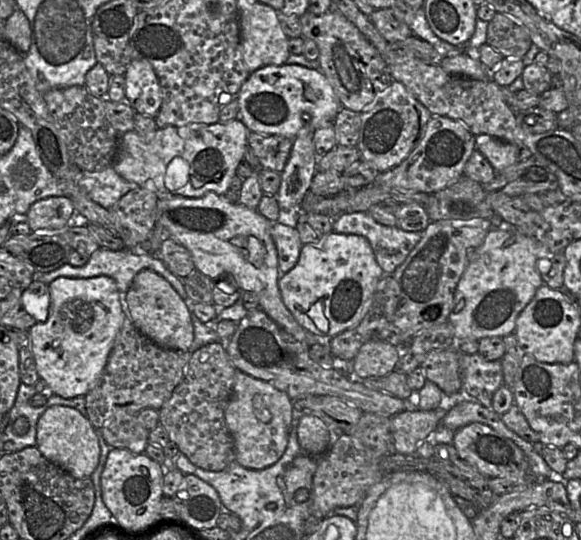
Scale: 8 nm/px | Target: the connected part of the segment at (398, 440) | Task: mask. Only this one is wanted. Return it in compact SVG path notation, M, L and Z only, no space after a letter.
M444 408L423 411L402 411L391 417L394 450L400 454L414 454L420 443L439 425L446 414Z

